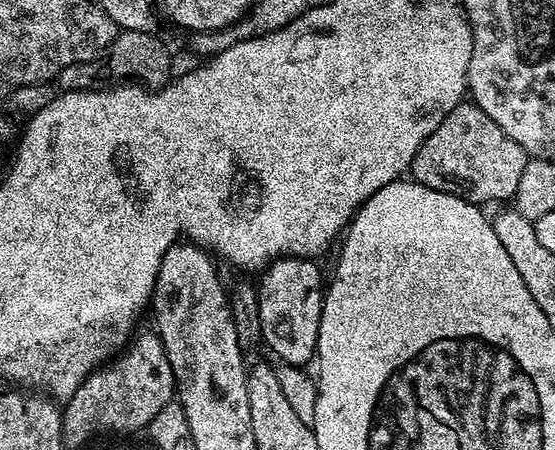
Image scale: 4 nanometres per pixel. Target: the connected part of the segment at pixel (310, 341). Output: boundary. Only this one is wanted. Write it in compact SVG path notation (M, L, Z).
M284 257L276 259L270 267L262 272L263 283L258 284L260 321L263 330L262 342L271 346L280 364L302 368L305 363L316 358L319 349L319 326L323 312L323 296L325 294L325 275L319 272L319 267L311 257Z

